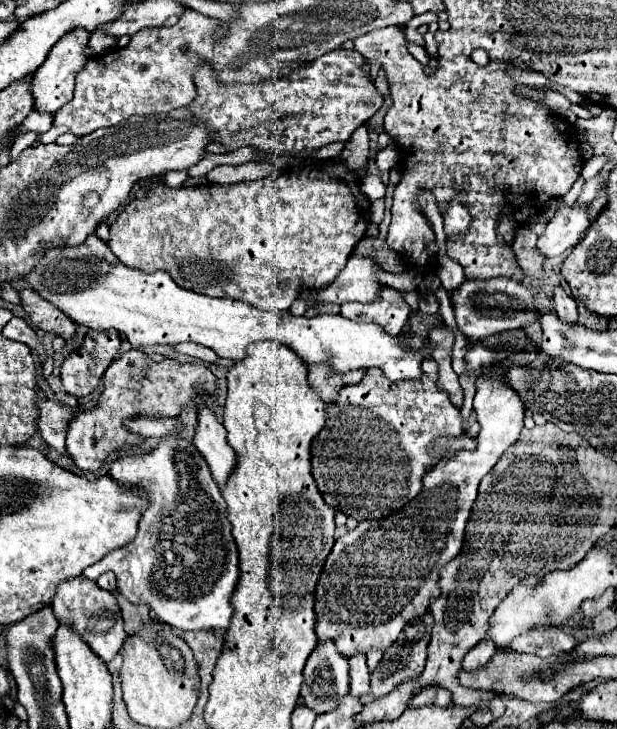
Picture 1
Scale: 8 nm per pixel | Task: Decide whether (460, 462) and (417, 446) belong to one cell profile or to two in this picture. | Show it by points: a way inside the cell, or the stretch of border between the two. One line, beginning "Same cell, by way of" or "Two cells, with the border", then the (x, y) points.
Two cells, with the border (421, 490), (422, 474), (425, 474), (426, 470), (437, 465), (439, 461), (452, 457), (458, 450), (474, 449), (474, 446), (476, 446), (475, 438)

